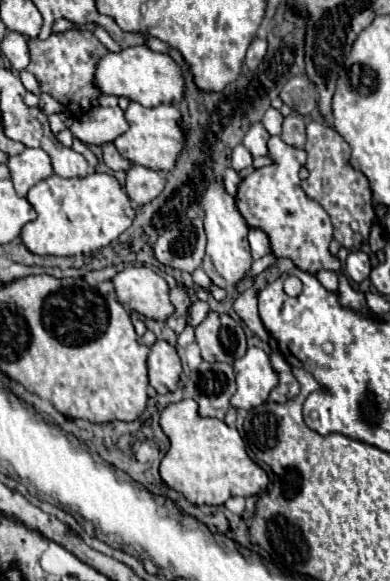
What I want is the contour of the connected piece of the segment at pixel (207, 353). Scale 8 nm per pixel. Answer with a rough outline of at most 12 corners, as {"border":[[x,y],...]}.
{"border":[[224,313],[196,327],[204,361],[234,363],[246,353],[244,329]]}

